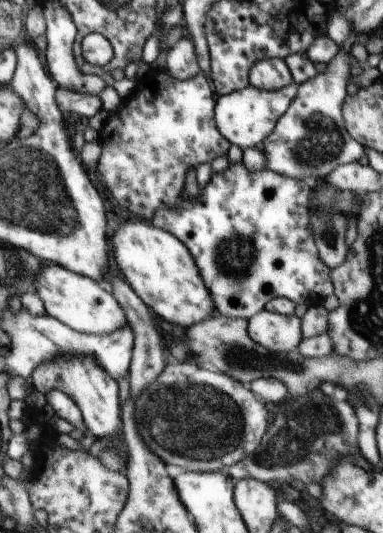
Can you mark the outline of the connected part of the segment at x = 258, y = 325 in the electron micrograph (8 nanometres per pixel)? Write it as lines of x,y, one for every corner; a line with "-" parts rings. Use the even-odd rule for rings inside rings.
265,308
249,318
247,331
254,342
275,353
293,351
304,338
299,316
282,316

